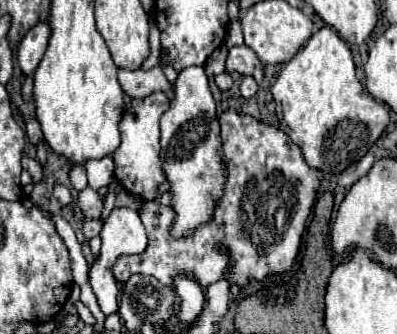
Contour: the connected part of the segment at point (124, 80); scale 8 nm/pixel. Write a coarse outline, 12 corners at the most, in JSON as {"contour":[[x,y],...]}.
{"contour":[[161,67],[119,69],[119,85],[129,97],[162,91],[171,100],[174,87]]}

